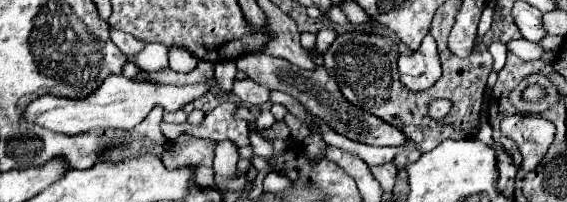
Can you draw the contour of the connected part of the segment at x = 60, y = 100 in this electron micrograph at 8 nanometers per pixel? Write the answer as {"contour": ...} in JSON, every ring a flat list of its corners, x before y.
{"contour":[[111,75,105,79,105,83,87,99,71,101,65,97,53,97,43,95,37,97,23,113,23,117,31,123,37,123,45,129,53,129,59,133,75,135,89,129,133,129,137,123,141,123,153,107,163,107,165,111,179,111,187,103,193,103,195,99,203,97,209,91,205,83,193,83,193,85,153,85,153,83,139,83,135,79,127,79,123,75]]}

